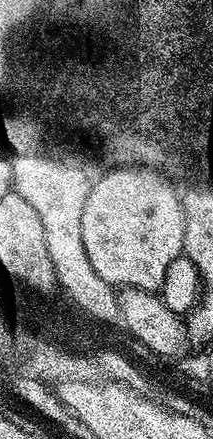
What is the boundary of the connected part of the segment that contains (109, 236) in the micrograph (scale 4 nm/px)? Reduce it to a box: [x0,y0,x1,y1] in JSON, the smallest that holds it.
[82,168,186,293]

